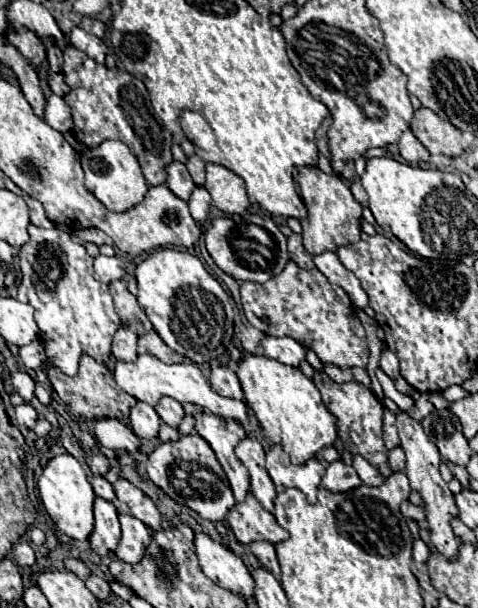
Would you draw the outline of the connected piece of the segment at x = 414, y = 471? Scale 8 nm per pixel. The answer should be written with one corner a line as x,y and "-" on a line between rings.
397,414
397,428
399,428
399,438
401,438
401,444
399,446
403,448
403,452
407,456
407,478
409,478
409,484
423,498
423,510
427,514
427,526
429,526
429,532
431,532
431,544
433,544
433,548
439,554
443,554
447,560
453,562
453,558
457,558
457,554
459,554
459,540
453,534
451,522
459,514
457,514
455,496
447,488
447,482
439,474
439,464
441,464
439,450
425,436
421,424
415,422
413,418
409,418
407,414

